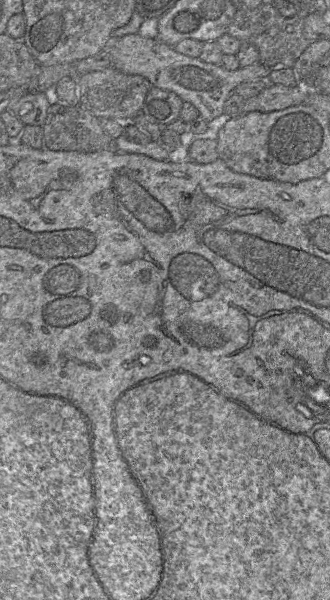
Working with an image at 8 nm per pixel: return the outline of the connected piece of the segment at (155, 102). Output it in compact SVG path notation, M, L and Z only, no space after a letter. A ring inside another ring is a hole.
M152 86L145 98L141 114L151 122L167 126L180 118L182 99L172 91Z

